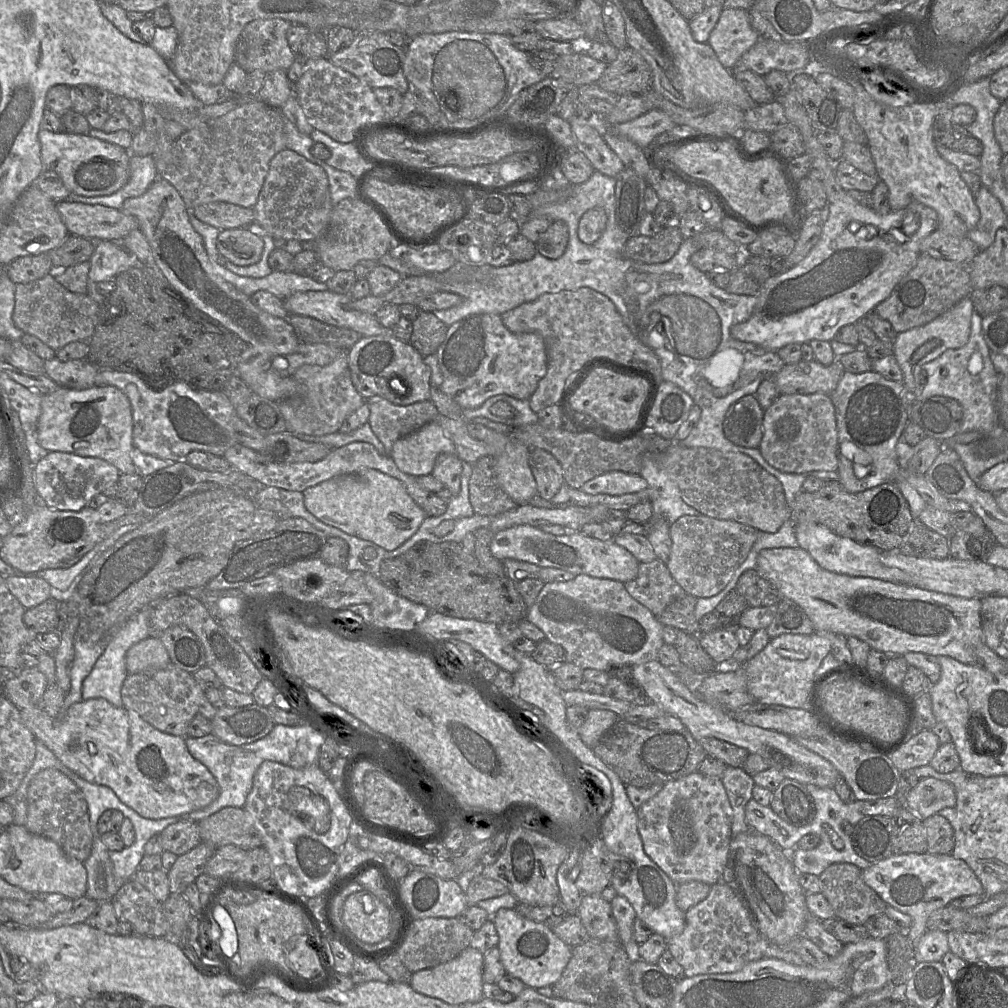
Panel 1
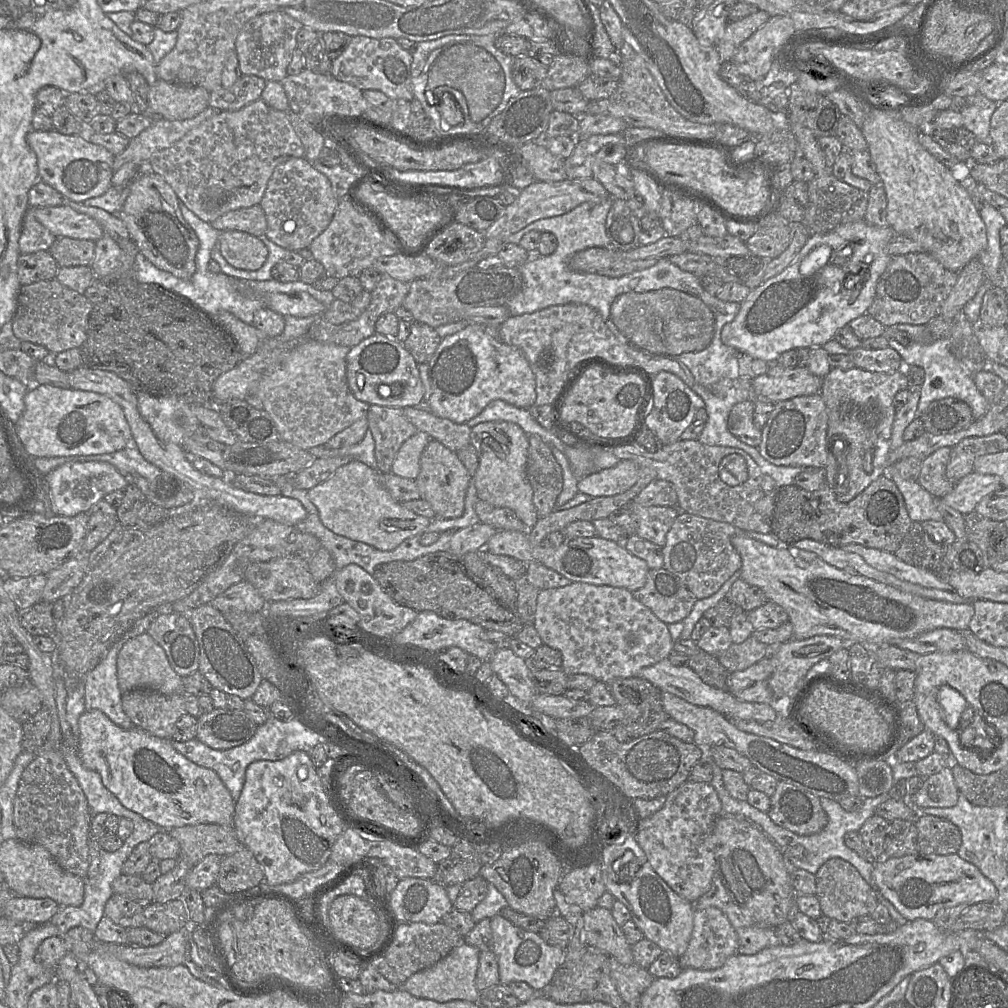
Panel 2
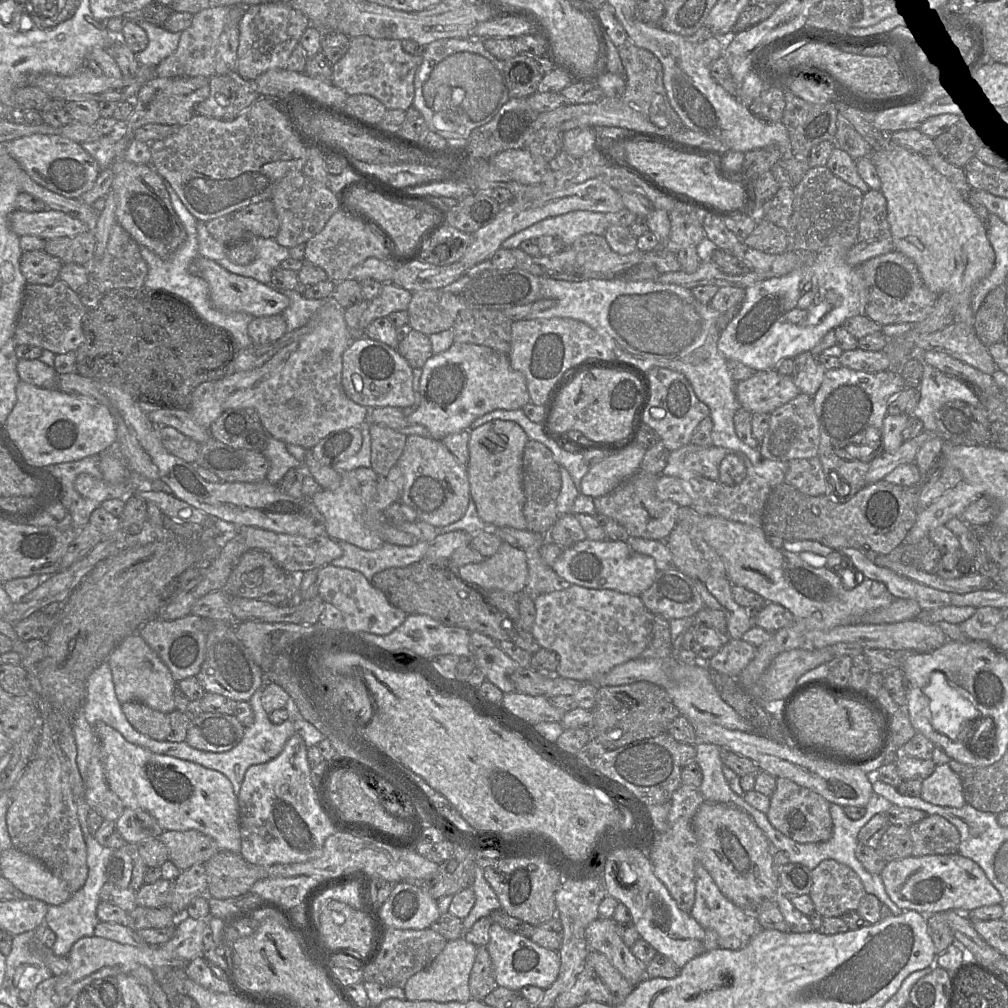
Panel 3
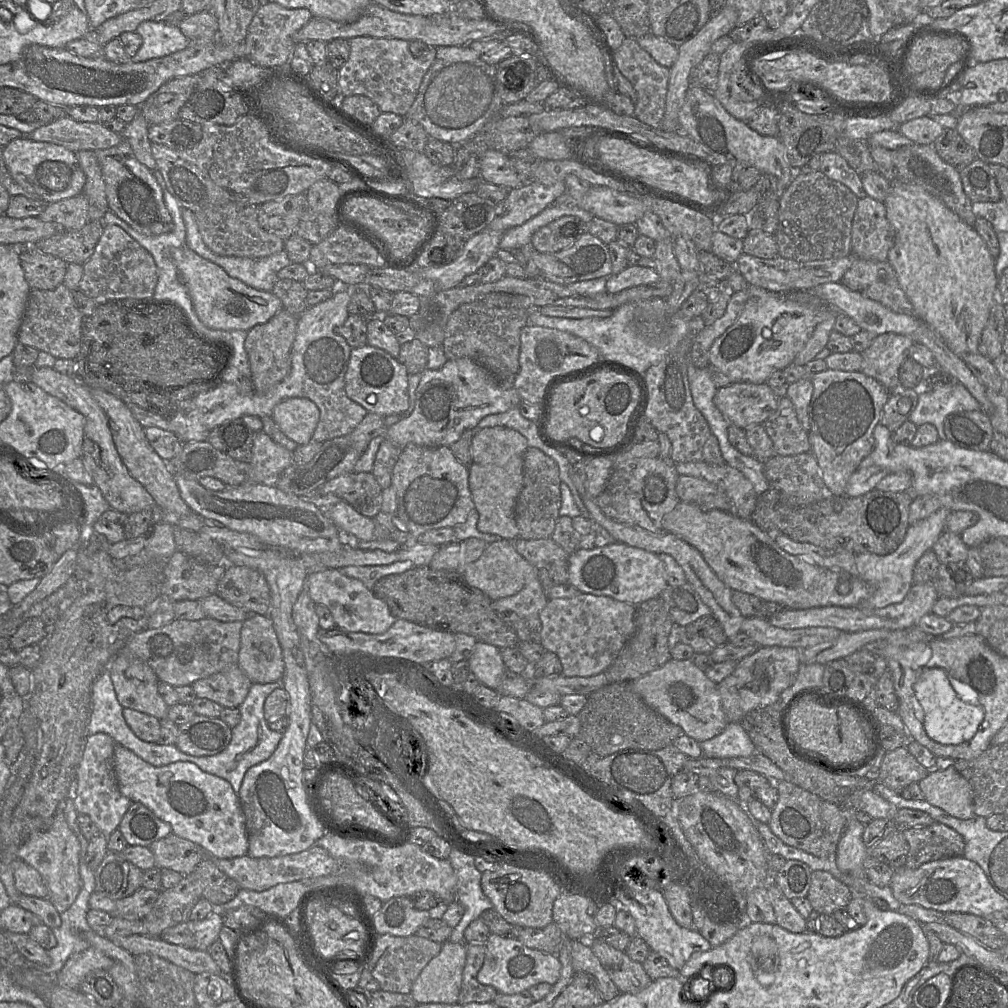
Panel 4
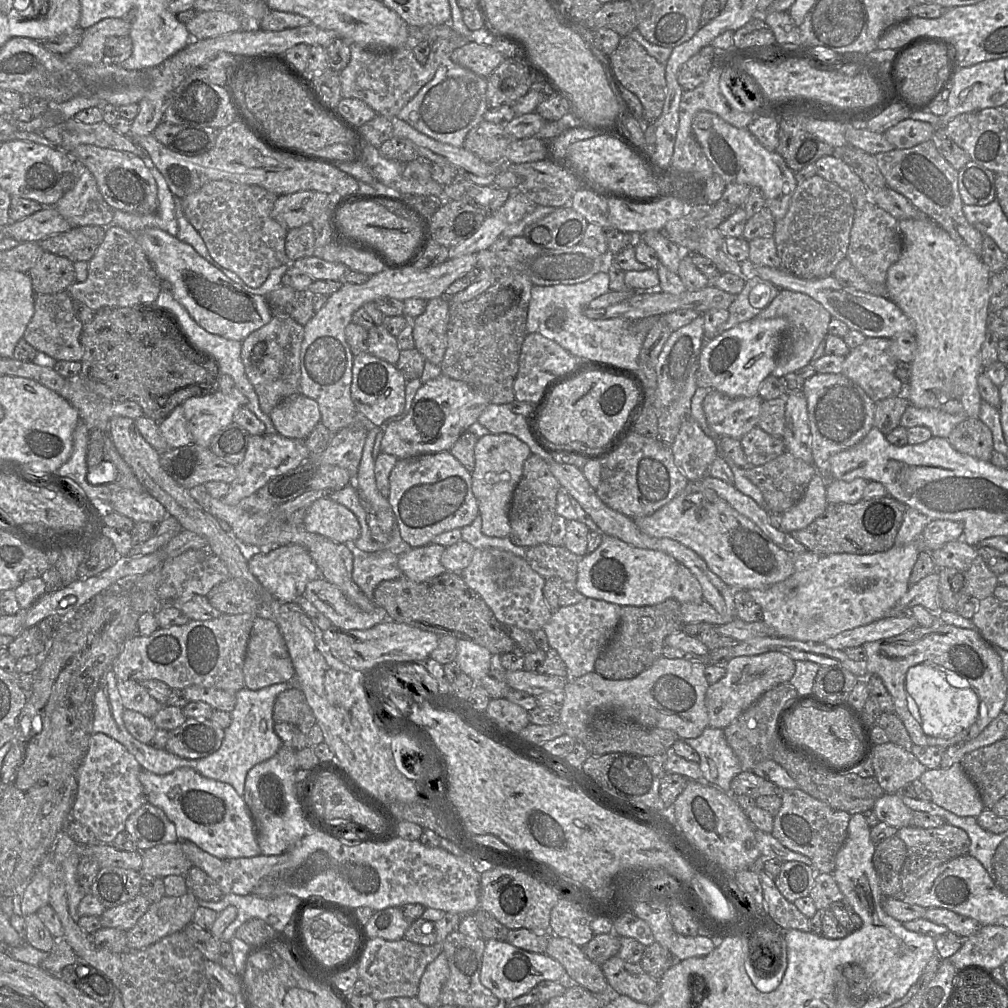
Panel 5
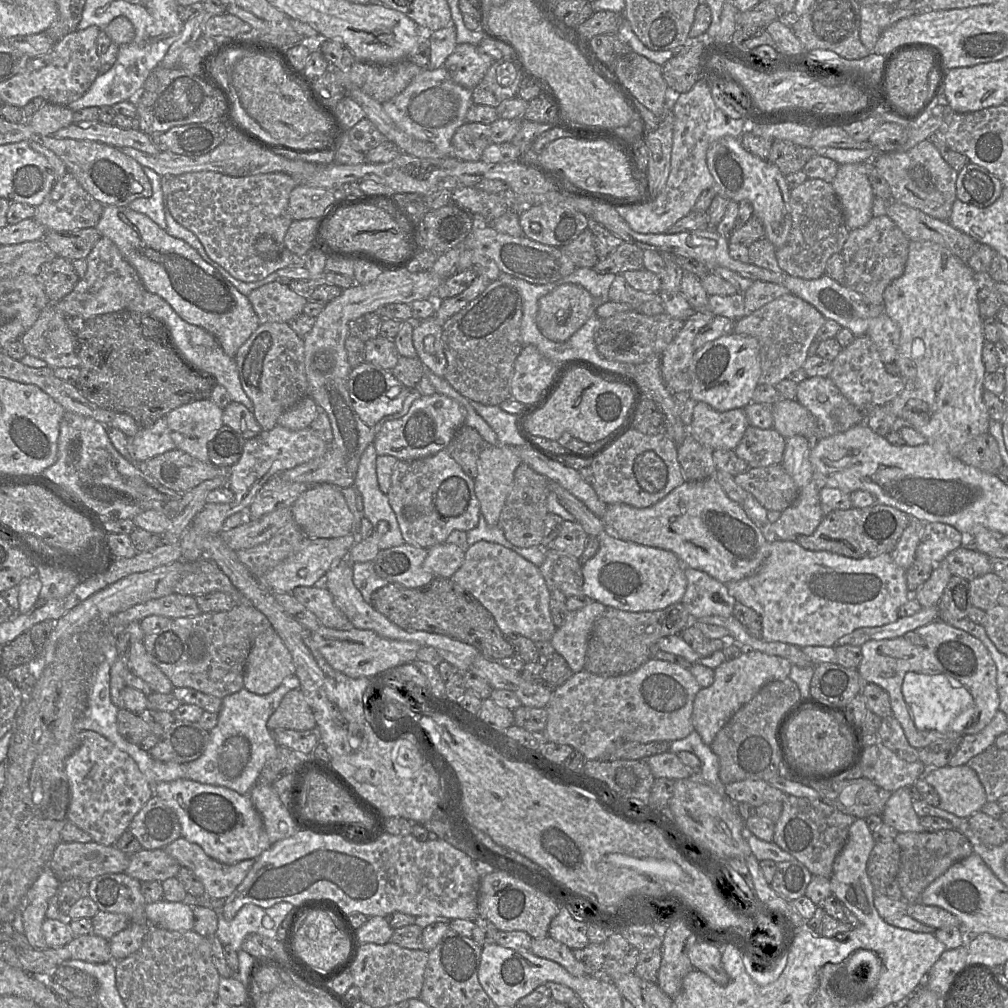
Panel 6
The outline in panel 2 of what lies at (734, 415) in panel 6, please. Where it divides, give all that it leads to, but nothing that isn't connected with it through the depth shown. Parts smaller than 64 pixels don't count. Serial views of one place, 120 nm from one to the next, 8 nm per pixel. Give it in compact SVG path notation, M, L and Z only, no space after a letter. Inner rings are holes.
M774 363L766 373L752 379L753 397L778 403L818 394L822 379L813 375L807 367L786 368Z

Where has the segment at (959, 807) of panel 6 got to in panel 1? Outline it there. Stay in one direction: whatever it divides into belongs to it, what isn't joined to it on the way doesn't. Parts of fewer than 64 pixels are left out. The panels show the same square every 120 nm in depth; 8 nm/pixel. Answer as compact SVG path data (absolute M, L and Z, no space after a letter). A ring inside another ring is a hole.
M933 777L921 778L920 782L905 795L896 795L900 806L906 806L920 819L928 818L944 808L956 804L956 793L949 782Z

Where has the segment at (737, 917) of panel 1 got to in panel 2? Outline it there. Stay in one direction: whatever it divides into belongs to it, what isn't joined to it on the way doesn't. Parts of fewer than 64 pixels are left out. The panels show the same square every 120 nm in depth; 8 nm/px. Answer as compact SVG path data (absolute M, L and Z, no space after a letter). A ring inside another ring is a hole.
M716 907L695 909L688 947L678 958L681 968L714 970L735 954L738 936L727 916Z

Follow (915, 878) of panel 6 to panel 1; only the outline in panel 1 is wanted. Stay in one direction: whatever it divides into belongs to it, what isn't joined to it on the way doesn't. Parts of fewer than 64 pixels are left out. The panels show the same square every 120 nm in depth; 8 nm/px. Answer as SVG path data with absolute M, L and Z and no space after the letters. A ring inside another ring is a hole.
M939 814L922 822L927 832L928 853L951 854L955 846L955 832L950 822Z

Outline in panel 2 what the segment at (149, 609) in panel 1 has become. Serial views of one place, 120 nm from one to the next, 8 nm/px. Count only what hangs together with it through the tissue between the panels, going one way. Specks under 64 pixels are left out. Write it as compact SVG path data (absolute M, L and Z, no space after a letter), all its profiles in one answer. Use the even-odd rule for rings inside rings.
M165 603L153 610L149 611L142 619L128 630L106 653L102 660L84 677L84 692L85 692L85 709L102 711L113 723L123 729L130 729L133 726L130 718L126 715L122 708L121 698L122 692L118 685L117 677L117 656L123 645L130 639L146 633L150 624L160 615L172 613L170 607L172 603Z

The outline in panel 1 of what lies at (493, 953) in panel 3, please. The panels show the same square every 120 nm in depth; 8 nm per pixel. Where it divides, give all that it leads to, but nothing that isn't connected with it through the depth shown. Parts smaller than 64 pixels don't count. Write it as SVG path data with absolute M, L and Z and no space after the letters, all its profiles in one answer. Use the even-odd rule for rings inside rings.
M500 908L495 916L490 916L496 927L501 962L507 974L520 979L526 987L541 988L553 986L561 977L572 956L572 947L563 942L547 925L520 915L515 909Z

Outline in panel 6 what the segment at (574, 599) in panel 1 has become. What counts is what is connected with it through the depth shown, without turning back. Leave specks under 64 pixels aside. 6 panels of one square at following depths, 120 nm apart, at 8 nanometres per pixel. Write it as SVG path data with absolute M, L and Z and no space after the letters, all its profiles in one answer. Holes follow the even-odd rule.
M594 601L567 613L563 624L550 640L556 653L560 654L574 673L584 670L588 640L594 623L604 613L606 606Z

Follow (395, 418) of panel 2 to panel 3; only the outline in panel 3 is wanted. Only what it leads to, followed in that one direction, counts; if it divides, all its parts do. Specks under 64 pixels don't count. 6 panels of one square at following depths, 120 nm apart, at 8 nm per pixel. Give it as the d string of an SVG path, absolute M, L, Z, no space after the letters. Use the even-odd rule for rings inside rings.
M366 422L366 428L371 438L371 468L387 477L403 453L407 435L376 423Z

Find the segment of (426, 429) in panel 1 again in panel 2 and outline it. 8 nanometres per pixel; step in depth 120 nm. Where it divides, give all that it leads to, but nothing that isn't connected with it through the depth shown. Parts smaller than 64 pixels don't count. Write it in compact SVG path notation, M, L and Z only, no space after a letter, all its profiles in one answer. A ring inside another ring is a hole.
M421 431L407 439L396 454L391 473L415 480L420 472L420 457L430 440L431 437Z

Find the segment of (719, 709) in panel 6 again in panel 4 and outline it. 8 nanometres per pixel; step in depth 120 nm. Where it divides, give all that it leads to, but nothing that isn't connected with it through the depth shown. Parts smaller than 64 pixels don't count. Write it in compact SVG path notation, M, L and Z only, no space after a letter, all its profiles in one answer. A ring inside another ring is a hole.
M764 646L757 649L750 656L738 661L734 672L717 684L721 696L722 708L730 723L741 722L743 717L755 709L763 709L767 706L778 704L788 693L788 689L794 683L800 666L800 651L793 647Z

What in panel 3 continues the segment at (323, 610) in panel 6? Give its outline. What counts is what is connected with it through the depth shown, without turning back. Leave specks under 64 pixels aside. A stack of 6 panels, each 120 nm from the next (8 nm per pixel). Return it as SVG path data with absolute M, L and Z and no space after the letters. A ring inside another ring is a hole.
M332 564L318 569L318 595L342 613L348 631L385 636L399 627L407 617L407 613L393 606L385 594L373 587L362 573Z

